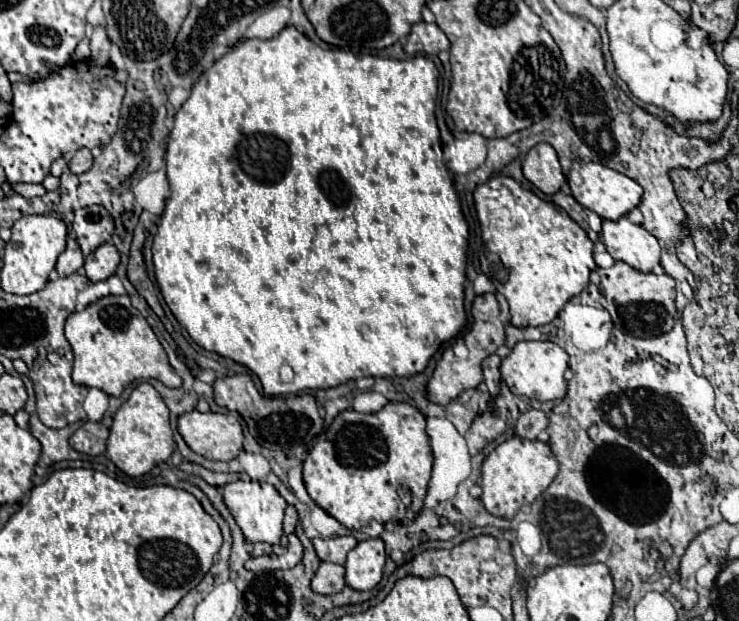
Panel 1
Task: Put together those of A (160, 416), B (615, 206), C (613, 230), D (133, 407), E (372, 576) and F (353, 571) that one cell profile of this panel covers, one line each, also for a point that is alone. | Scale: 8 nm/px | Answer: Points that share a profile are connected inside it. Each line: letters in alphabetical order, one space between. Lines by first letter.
A D
B
C
E F

